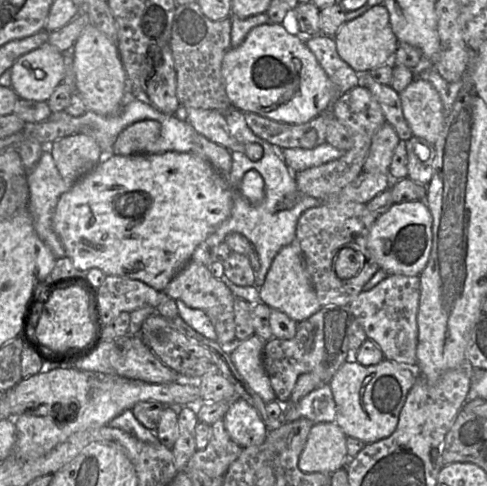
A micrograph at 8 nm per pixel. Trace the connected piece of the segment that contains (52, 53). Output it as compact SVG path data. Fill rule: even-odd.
M46 42L20 56L11 67L11 87L21 99L47 101L65 75L64 54Z

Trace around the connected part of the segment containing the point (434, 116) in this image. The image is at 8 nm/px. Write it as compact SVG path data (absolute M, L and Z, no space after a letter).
M416 77L402 92L403 115L413 136L435 144L441 135L446 115L437 90L422 77Z

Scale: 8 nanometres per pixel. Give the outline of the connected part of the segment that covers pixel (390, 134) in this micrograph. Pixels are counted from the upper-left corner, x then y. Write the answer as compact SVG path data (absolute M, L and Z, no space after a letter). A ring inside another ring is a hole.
M386 121L372 138L369 154L362 172L387 174L399 142L400 138L395 129Z

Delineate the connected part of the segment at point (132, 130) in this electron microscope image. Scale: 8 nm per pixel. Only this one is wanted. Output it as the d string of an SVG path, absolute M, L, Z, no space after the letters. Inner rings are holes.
M141 120L123 129L113 144L113 154L132 155L146 153L159 138L161 125L156 120Z

